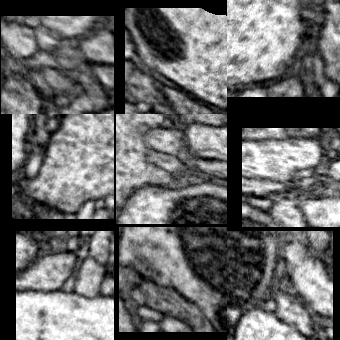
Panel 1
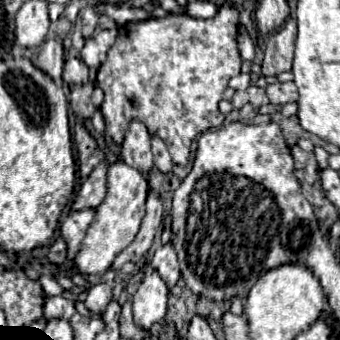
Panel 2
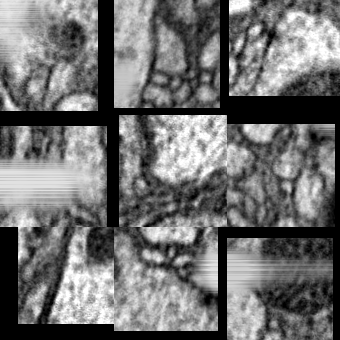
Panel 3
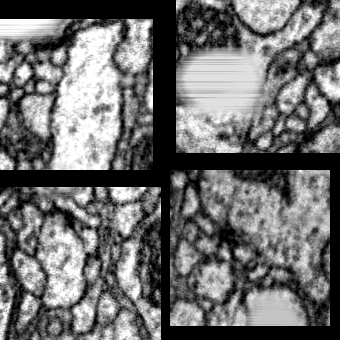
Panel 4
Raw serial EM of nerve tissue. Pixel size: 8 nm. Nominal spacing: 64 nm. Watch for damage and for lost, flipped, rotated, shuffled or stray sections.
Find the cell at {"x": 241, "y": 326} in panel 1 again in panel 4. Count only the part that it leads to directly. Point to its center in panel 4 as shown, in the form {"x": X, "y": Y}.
{"x": 264, "y": 0}

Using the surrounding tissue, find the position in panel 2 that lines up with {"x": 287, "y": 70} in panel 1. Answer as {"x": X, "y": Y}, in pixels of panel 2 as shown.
{"x": 44, "y": 248}

